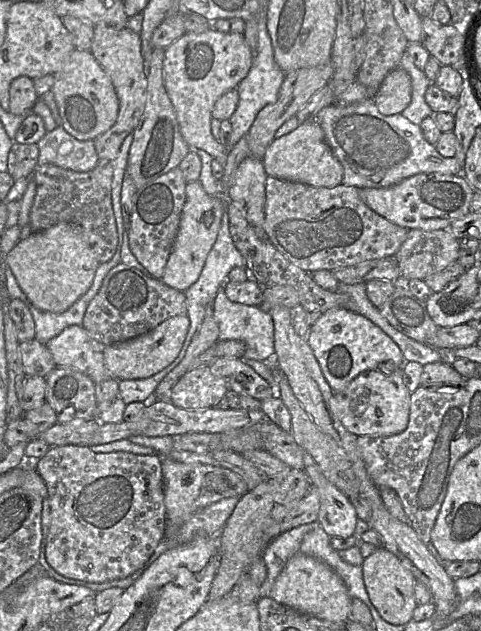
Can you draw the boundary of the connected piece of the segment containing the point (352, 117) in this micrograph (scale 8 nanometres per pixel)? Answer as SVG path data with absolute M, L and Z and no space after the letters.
M406 52L401 58L399 68L409 74L412 87L411 102L402 113L382 115L370 98L349 105L333 103L316 115L315 119L324 131L328 145L343 166L342 184L345 186L358 189L387 188L420 173L462 174L462 166L458 160L455 157L442 156L435 145L426 141L419 127L423 119L434 114L425 101L425 92L432 83L424 71L414 65Z

